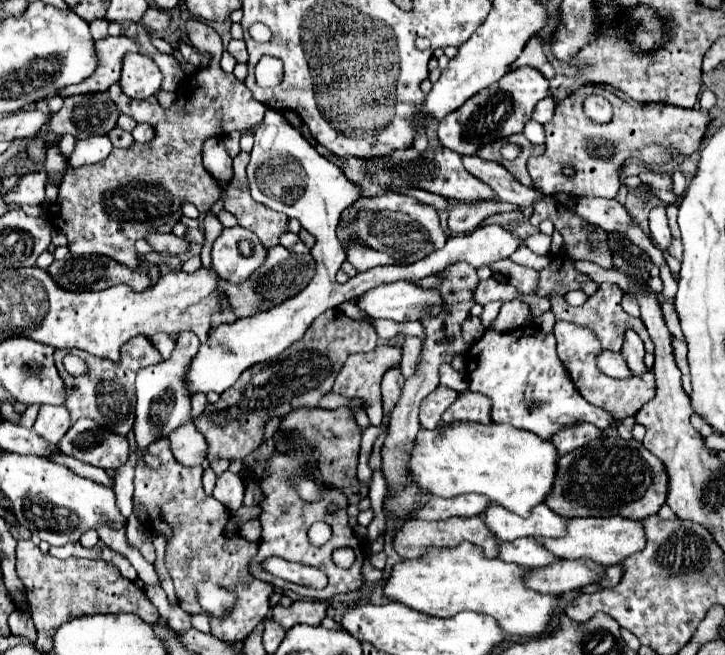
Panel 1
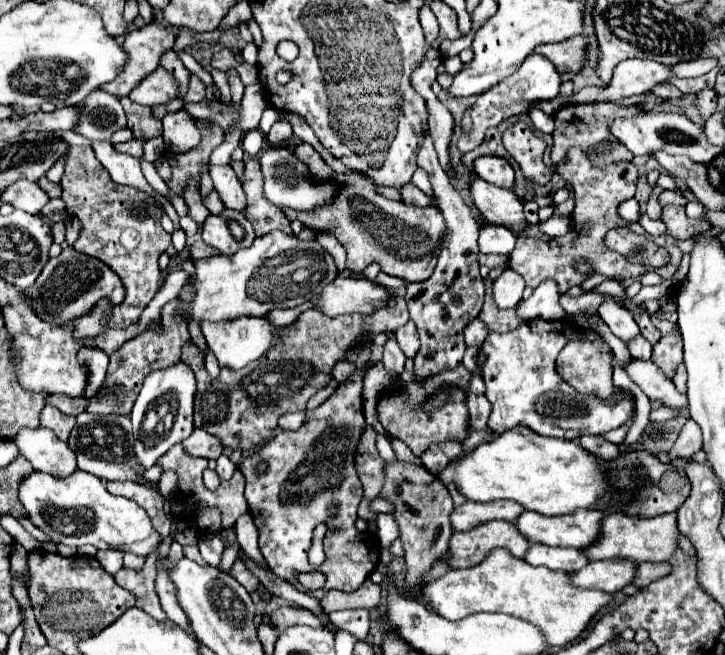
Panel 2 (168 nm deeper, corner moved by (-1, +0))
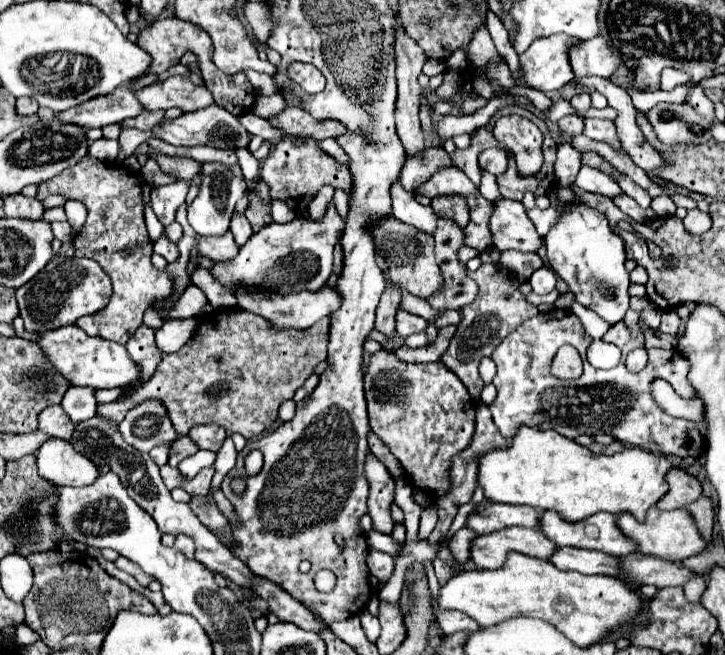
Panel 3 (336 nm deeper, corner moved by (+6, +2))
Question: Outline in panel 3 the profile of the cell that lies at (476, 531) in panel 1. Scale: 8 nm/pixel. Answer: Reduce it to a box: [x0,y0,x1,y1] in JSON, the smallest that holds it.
[471,527,555,569]

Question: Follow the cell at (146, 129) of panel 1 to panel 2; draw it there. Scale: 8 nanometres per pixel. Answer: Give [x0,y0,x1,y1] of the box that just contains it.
[143,136,164,162]

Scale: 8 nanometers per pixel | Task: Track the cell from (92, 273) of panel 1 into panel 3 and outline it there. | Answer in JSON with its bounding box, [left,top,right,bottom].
[17,255,111,331]

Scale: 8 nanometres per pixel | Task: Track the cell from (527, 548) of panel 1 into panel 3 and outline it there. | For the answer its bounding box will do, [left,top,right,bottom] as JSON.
[549,547,617,575]

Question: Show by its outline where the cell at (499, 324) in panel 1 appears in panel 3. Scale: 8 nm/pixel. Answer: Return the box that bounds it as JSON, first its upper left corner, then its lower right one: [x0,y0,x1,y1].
[529,267,557,295]

